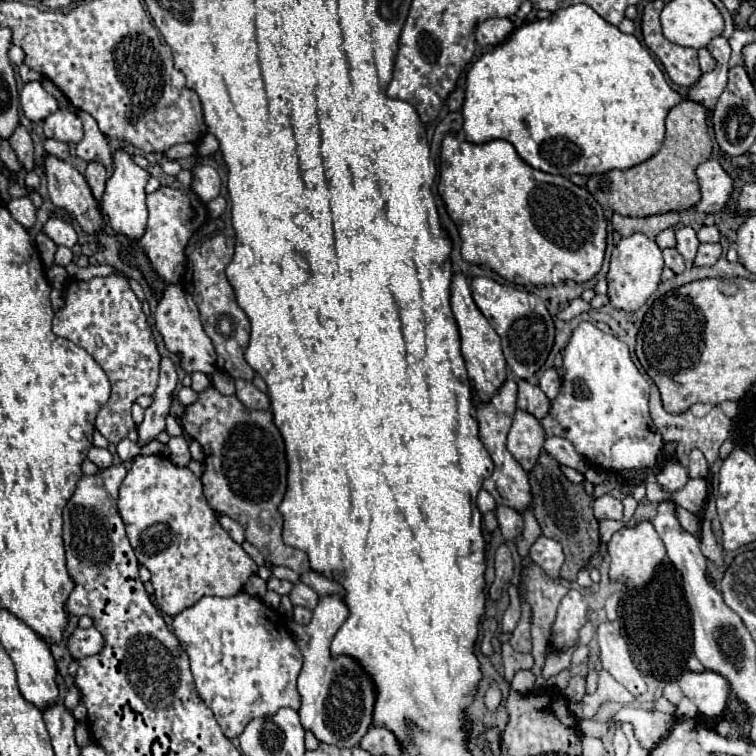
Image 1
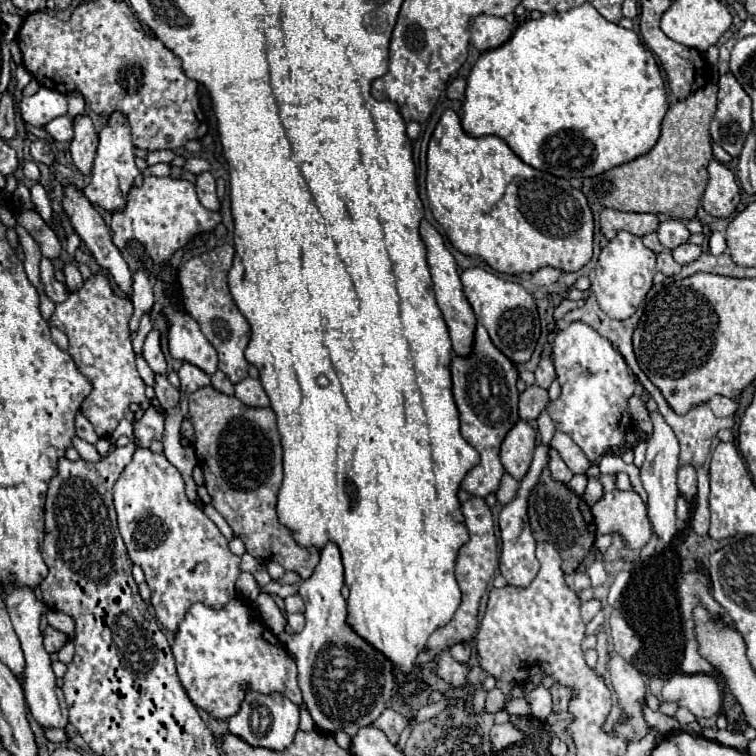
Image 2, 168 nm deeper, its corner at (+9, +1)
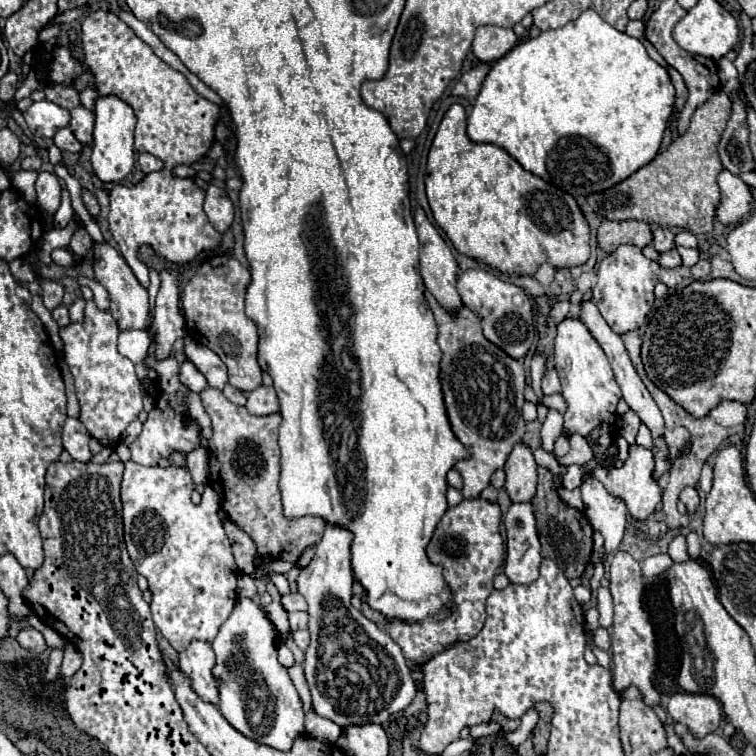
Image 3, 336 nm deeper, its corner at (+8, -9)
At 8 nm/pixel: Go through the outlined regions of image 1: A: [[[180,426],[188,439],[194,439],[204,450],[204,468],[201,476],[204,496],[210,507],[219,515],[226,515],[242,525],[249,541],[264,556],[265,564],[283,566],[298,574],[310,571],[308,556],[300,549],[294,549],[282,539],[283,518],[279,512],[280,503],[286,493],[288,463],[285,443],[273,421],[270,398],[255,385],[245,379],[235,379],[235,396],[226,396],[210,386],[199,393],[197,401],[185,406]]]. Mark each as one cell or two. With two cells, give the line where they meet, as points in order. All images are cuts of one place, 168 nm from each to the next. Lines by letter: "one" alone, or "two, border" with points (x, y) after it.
A: two, border (234, 396), (248, 408), (269, 409)

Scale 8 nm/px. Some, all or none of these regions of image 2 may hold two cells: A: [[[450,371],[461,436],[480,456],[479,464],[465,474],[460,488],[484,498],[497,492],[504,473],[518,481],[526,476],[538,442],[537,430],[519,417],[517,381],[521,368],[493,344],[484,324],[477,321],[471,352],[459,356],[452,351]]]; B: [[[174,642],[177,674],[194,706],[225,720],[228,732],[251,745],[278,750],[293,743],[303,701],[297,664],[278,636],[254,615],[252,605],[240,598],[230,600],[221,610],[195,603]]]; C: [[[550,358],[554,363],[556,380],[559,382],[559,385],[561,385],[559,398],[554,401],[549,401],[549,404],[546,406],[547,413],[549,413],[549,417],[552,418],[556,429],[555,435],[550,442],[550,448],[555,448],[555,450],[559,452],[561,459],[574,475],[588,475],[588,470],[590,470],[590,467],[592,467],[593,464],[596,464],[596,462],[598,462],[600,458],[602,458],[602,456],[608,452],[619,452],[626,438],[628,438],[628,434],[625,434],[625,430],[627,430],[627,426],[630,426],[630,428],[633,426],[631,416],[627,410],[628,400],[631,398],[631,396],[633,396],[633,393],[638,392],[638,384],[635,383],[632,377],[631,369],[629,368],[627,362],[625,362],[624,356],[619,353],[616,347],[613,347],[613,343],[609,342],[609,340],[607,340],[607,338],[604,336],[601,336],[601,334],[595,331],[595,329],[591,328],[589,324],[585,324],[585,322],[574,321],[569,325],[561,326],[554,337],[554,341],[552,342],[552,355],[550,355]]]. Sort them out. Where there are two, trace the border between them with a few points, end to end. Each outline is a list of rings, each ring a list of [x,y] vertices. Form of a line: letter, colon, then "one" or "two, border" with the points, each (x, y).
A: two, border (519, 418), (508, 430), (499, 446), (499, 458), (506, 472)
B: two, border (299, 706), (278, 691), (261, 692), (245, 683), (237, 710), (226, 721)
C: two, border (556, 431), (566, 433), (592, 464)

